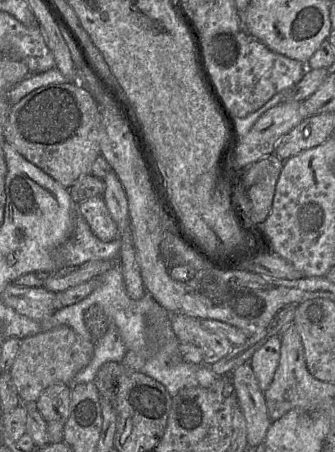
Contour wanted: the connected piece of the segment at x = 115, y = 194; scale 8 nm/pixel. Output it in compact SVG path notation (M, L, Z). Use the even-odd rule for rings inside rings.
M111 171L103 178L103 182L105 189L102 198L119 232L130 230L128 200L120 180Z

